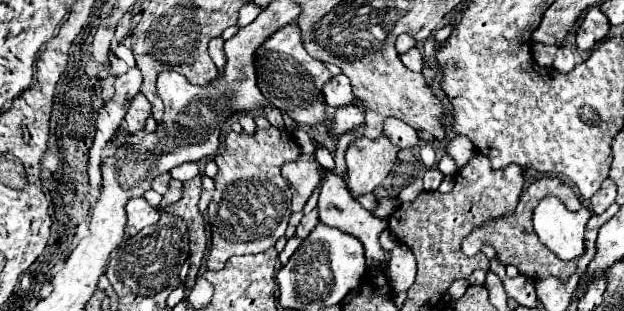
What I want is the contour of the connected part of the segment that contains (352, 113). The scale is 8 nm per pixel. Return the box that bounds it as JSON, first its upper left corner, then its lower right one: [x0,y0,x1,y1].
[333,105,365,133]

